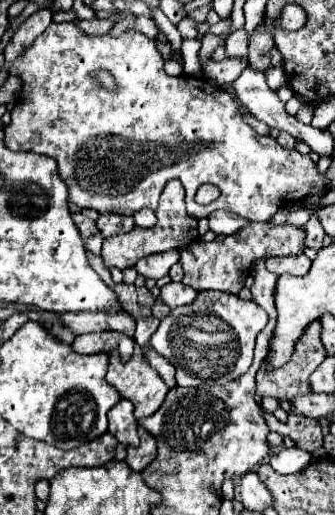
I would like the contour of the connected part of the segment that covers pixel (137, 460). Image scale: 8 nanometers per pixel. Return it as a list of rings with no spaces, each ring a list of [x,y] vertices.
[[[138,427],[138,433],[140,433],[140,445],[138,447],[132,447],[130,445],[128,447],[128,455],[126,455],[126,463],[134,471],[142,471],[158,455],[158,447],[156,447],[154,435],[150,435],[144,427]]]

